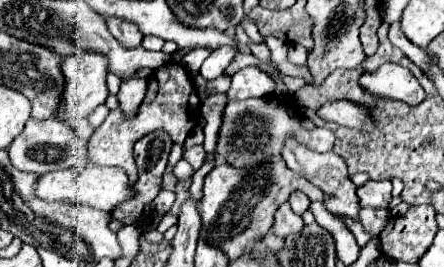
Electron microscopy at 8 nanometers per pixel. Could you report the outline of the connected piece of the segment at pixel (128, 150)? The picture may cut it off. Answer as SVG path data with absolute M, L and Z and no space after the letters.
M177 63L163 65L161 69L157 69L149 77L147 95L145 95L135 117L123 119L123 113L119 113L119 109L113 109L113 111L109 111L103 125L99 129L95 129L95 133L87 141L89 163L107 165L107 167L121 167L127 173L131 185L137 183L137 167L135 167L135 159L133 159L135 141L145 137L151 131L163 129L171 135L173 143L183 145L185 137L197 127L197 123L201 119L199 107L201 107L201 99L193 87L191 75Z

